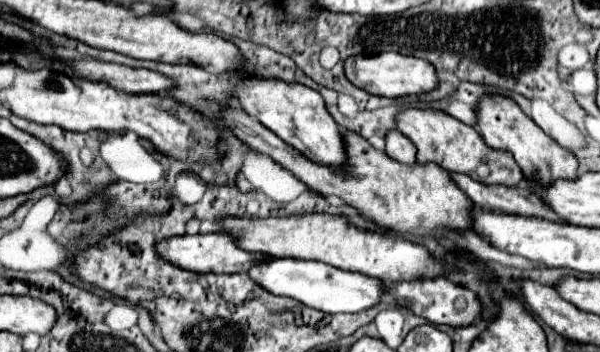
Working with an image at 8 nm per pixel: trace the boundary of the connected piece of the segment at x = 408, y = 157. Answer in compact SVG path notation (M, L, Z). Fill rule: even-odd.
M390 129L386 133L386 155L400 161L400 163L414 163L416 161L416 147L398 129Z

